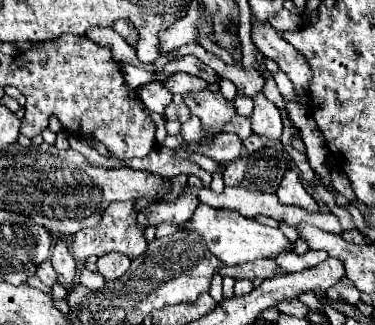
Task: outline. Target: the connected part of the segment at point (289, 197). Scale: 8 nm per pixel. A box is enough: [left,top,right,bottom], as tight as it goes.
[278,171,318,211]

